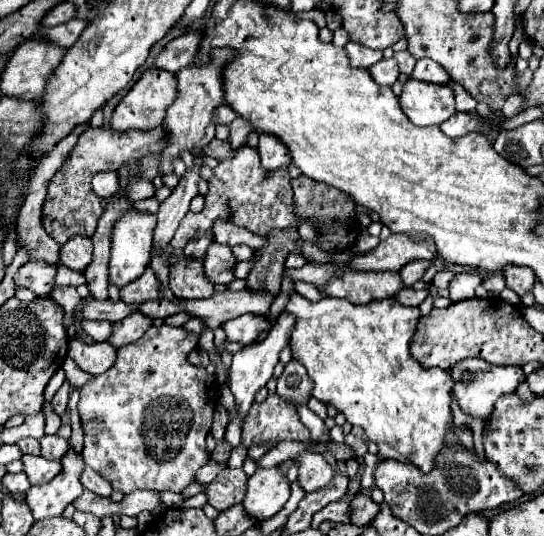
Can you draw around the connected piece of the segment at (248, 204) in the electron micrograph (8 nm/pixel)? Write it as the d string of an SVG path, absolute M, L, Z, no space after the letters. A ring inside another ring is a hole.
M244 146L236 150L232 160L224 160L214 168L214 176L208 180L210 190L206 194L206 206L200 214L186 214L180 222L170 246L184 248L188 240L196 234L196 230L212 232L212 224L216 218L226 218L236 226L244 226L254 234L268 236L272 230L298 228L300 216L294 212L294 194L290 186L292 178L288 174L288 166L278 170L264 170L260 164L260 156L254 148Z

